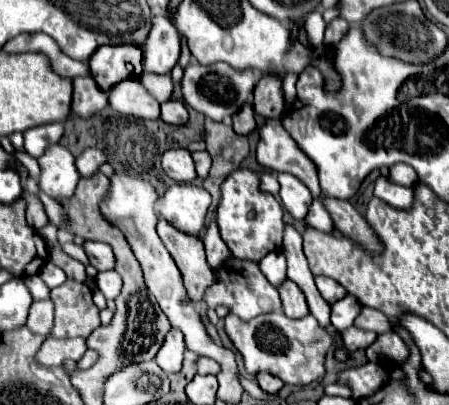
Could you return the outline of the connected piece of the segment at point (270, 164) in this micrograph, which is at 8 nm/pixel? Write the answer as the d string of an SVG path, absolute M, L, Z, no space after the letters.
M269 118L259 128L257 162L273 172L287 172L297 176L313 194L319 198L319 178L315 164L301 152L301 148L289 138L279 118Z

